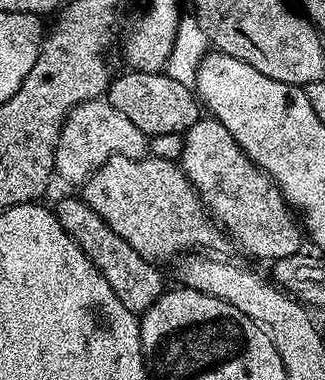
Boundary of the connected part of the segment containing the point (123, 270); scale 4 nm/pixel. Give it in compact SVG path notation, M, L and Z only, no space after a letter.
M78 195L67 196L53 204L53 211L65 234L69 234L73 242L77 242L89 262L93 262L95 269L103 275L105 282L113 286L113 294L121 298L121 306L125 306L125 310L136 314L145 313L163 295L165 285L162 274L155 269L158 267L152 261L141 258L141 254L137 254L137 250L133 250L133 246L129 246L129 242L125 242L121 234L113 231L105 218L101 218L101 214L97 214L97 210L90 208L82 198Z

